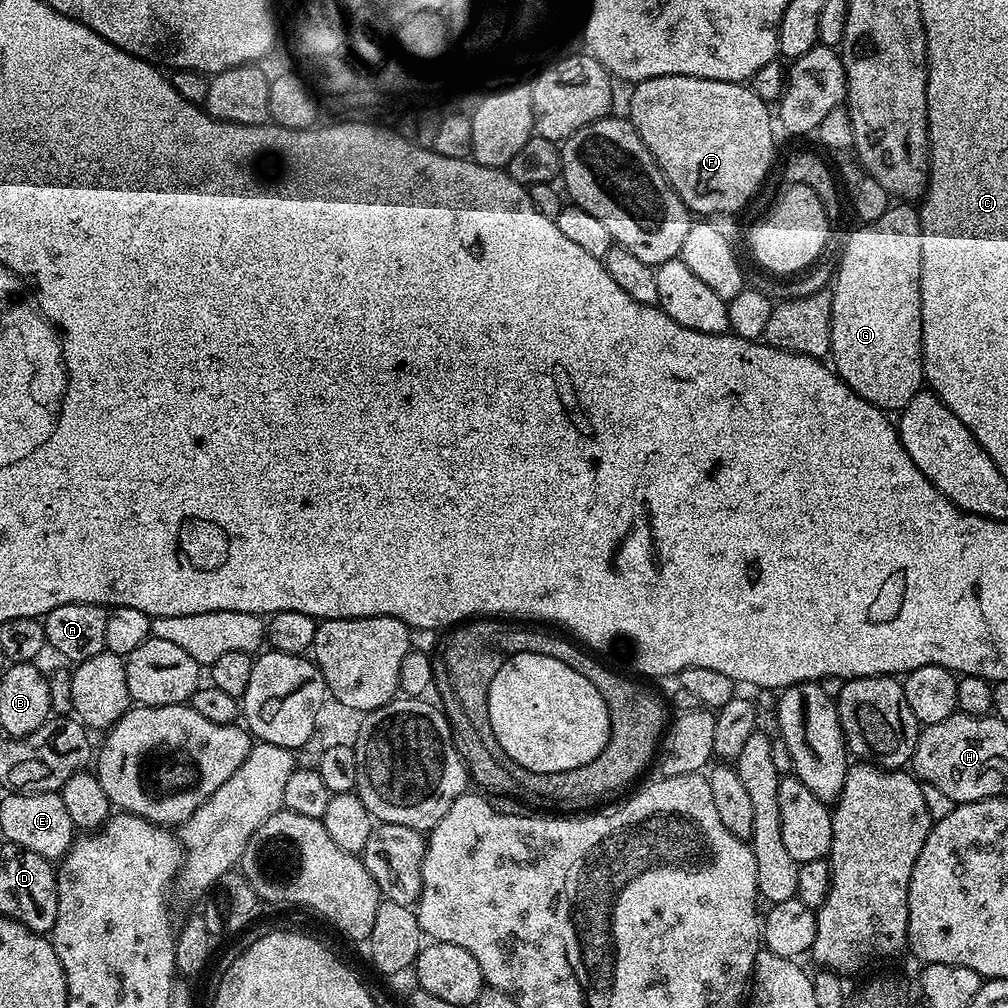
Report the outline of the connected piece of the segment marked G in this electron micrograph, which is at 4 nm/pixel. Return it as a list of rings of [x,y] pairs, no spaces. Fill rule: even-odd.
[[[896,202],[878,218],[869,224],[861,223],[848,236],[844,244],[844,253],[840,256],[840,269],[836,272],[836,285],[830,288],[832,293],[832,317],[830,318],[830,364],[837,376],[850,385],[860,397],[879,408],[885,414],[899,413],[905,408],[926,384],[924,379],[924,351],[922,350],[922,306],[920,305],[920,271],[922,270],[922,230],[919,211],[911,203]]]

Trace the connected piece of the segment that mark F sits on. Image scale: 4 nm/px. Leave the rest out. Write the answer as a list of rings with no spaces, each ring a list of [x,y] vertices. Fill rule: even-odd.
[[[659,76],[658,78],[641,80],[633,88],[636,89],[633,90],[632,97],[630,97],[628,100],[628,112],[626,112],[627,119],[632,121],[634,130],[642,138],[642,142],[646,146],[646,150],[650,150],[650,154],[654,158],[654,162],[662,170],[662,174],[665,178],[668,179],[672,189],[674,189],[674,191],[680,195],[680,197],[682,198],[682,202],[684,203],[684,205],[686,205],[686,207],[688,207],[688,211],[700,218],[716,218],[716,215],[718,215],[719,212],[736,212],[739,210],[739,208],[746,207],[747,204],[751,202],[752,195],[754,195],[755,192],[763,186],[764,179],[767,178],[768,171],[770,171],[772,168],[772,159],[774,159],[776,156],[776,136],[774,133],[772,133],[772,120],[774,124],[774,116],[772,112],[771,114],[768,113],[768,108],[770,108],[769,101],[758,98],[758,94],[747,83],[735,84],[734,82],[718,82],[717,80],[711,80],[710,78],[694,78],[693,76]]]

